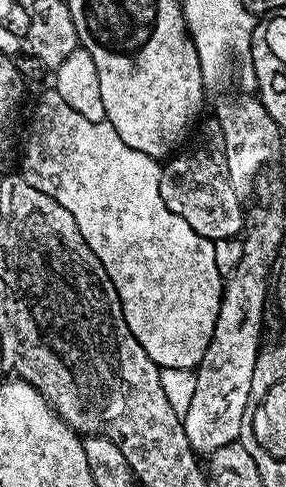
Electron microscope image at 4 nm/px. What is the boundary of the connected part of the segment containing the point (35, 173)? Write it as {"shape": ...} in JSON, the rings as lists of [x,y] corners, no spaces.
{"shape":[[[54,91],[40,95],[39,102],[35,105],[35,114],[31,117],[31,130],[27,133],[27,146],[23,149],[21,175],[25,179],[25,183],[29,183],[29,187],[37,187],[37,191],[45,191],[45,195],[49,195],[49,199],[57,199],[57,203],[61,203],[61,207],[65,207],[65,211],[69,211],[69,215],[73,215],[85,243],[89,243],[93,255],[97,255],[97,259],[101,259],[105,271],[111,277],[113,287],[123,305],[125,323],[129,327],[129,331],[133,331],[137,343],[141,343],[141,347],[145,347],[145,355],[149,355],[149,359],[153,359],[153,363],[163,371],[167,371],[167,369],[194,370],[198,366],[199,360],[205,355],[205,347],[209,347],[209,339],[213,335],[213,327],[217,323],[217,315],[221,307],[225,278],[219,274],[217,262],[213,260],[215,242],[197,235],[197,231],[193,231],[193,227],[189,227],[189,223],[185,223],[181,219],[181,215],[173,215],[173,211],[169,211],[169,207],[165,207],[165,199],[161,199],[159,190],[159,180],[162,174],[160,162],[156,158],[145,155],[141,151],[133,151],[133,147],[129,147],[129,143],[125,143],[125,139],[121,139],[121,135],[117,135],[117,131],[113,131],[113,127],[107,120],[94,121],[85,119],[85,115],[77,115],[77,111],[73,111],[73,107],[69,107],[69,103],[65,103],[65,99],[61,99],[61,95]]]}

